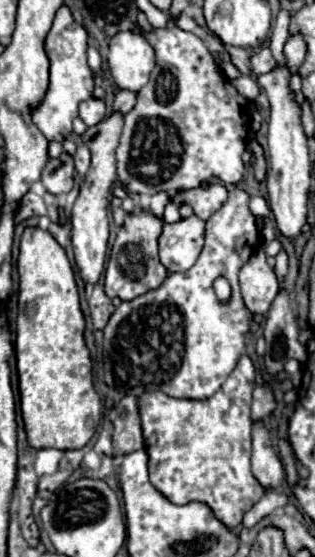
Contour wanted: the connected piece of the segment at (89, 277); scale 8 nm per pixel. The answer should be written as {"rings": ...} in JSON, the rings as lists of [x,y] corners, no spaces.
{"rings":[[[113,112],[107,120],[99,122],[97,126],[87,128],[83,134],[83,142],[91,150],[91,166],[81,184],[79,196],[75,200],[71,212],[71,244],[75,252],[75,264],[85,284],[97,284],[103,270],[105,270],[105,254],[107,254],[107,240],[109,240],[109,216],[107,216],[107,194],[111,190],[113,180],[117,178],[115,172],[115,150],[119,146],[119,136],[123,128],[123,116]]]}

